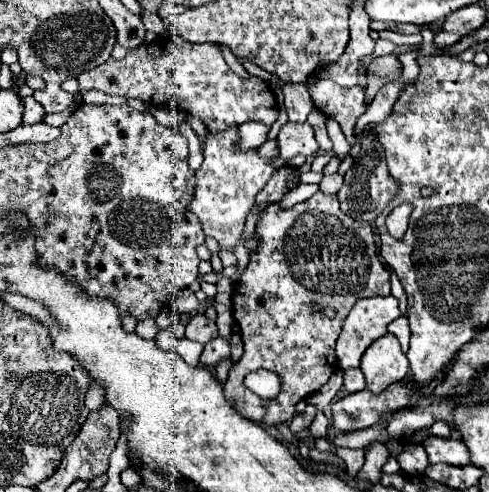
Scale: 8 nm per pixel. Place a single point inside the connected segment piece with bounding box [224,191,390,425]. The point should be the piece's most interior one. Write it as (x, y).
(313, 254)

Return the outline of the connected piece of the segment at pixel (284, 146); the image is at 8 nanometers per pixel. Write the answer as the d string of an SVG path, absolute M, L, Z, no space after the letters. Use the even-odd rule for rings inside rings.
M284 123L278 133L278 151L284 161L290 161L296 155L314 155L318 151L318 143L312 127L308 123Z

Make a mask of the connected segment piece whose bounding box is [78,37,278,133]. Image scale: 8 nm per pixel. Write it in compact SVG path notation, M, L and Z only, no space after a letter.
M160 37L130 49L124 59L110 57L106 63L84 71L78 81L80 93L98 89L110 95L134 97L148 105L178 107L190 115L198 115L210 133L222 133L244 121L272 125L278 119L278 103L270 85L254 75L248 79L236 75L224 61L218 43L194 45L180 37Z

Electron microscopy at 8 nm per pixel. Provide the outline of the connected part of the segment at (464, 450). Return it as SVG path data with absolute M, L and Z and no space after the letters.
M428 437L422 447L428 453L430 463L448 463L448 465L468 465L470 453L468 447L458 439L442 439L442 437Z

